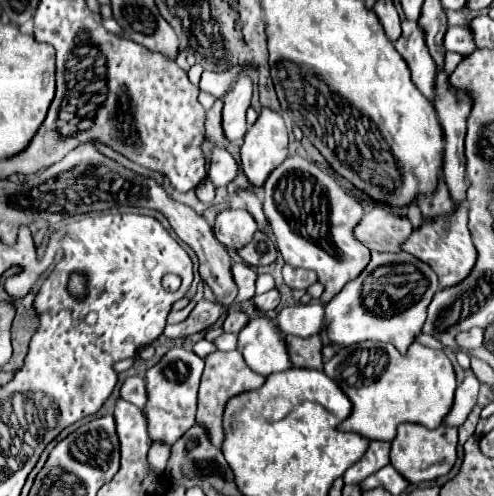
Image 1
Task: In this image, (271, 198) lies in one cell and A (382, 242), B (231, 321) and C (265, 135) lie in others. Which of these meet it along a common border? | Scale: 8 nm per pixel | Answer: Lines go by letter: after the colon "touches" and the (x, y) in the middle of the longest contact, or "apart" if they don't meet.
A: touches (356, 236)
B: apart
C: touches (272, 170)

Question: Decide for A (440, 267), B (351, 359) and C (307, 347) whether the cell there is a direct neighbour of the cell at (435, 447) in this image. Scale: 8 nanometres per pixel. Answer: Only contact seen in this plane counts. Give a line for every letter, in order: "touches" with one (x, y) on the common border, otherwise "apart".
A: apart
B: touches (416, 423)
C: apart

